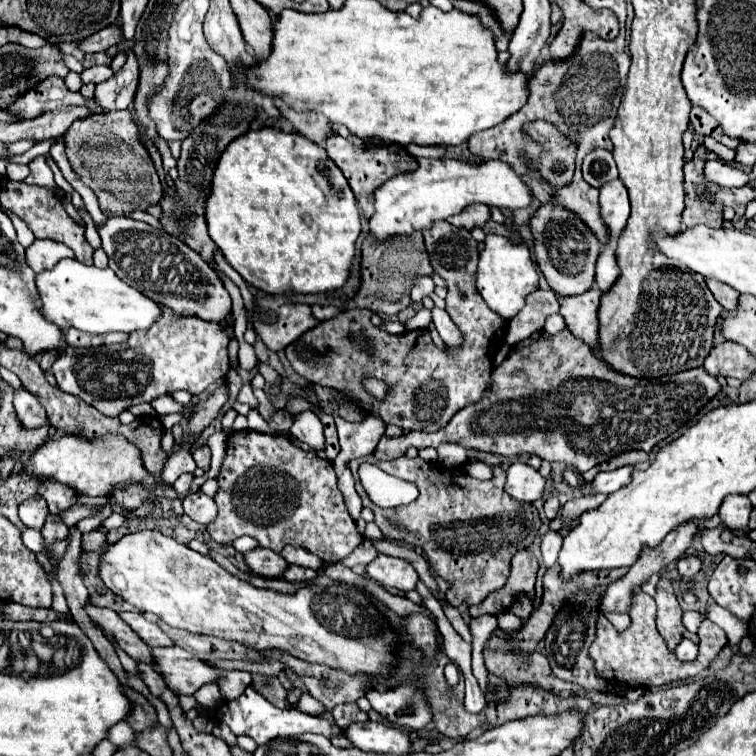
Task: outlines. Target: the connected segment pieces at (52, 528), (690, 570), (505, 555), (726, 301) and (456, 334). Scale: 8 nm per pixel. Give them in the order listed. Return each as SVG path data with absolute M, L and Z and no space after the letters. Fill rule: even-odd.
M48 514L40 534L44 538L44 546L50 546L54 540L64 540L68 536L68 526L60 520L58 514Z
M684 556L676 564L678 574L686 580L692 580L700 572L700 568L702 568L702 558L700 556Z
M364 456L352 460L350 470L356 478L356 492L360 494L362 504L376 514L376 526L388 540L398 544L408 542L424 550L430 568L450 582L446 600L452 606L460 606L462 602L468 606L480 604L490 592L502 588L508 582L512 556L528 548L540 528L540 516L534 504L516 502L504 492L504 474L500 468L494 468L494 478L486 482L470 478L462 468L452 470L440 466L438 462L426 462L422 458L410 460L406 456L390 462L380 462L374 456ZM362 462L370 462L390 476L416 484L420 496L406 506L378 508L370 502L360 484L358 466ZM392 524L404 526L404 532L396 530Z
M708 278L708 280L706 280L706 286L708 286L708 288L710 288L710 292L714 294L714 298L722 304L722 308L724 308L724 310L732 312L732 310L736 308L738 292L736 292L736 290L732 290L732 286L728 286L728 284L724 284L724 282L718 282L718 280L712 280L712 278Z
M434 306L434 308L432 308L432 320L434 320L434 326L436 326L438 334L442 336L442 340L444 340L448 346L460 346L462 334L460 334L460 330L456 328L456 324L448 318L446 310Z

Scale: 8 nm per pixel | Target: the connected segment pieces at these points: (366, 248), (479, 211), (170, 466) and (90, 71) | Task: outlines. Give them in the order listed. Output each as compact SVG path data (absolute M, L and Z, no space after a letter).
M412 232L408 236L390 236L382 242L374 238L366 238L362 244L362 284L354 300L350 300L346 308L370 308L376 312L384 312L394 316L402 312L410 304L410 286L414 286L420 274L432 274L430 258L424 248L424 240L420 232Z
M470 204L460 214L446 218L446 222L450 222L452 226L460 226L466 230L472 230L474 226L484 226L488 220L490 220L490 212L488 212L488 206L484 204Z
M186 448L174 450L168 456L168 460L160 472L160 482L166 486L172 486L178 480L178 476L182 476L186 472L194 472L194 468L196 468L196 464L194 464L190 450L186 450Z
M92 66L92 68L86 68L86 70L82 72L82 82L84 82L84 84L94 82L96 85L98 82L102 82L102 80L106 80L106 78L112 76L112 72L108 72L108 70L110 70L108 66Z

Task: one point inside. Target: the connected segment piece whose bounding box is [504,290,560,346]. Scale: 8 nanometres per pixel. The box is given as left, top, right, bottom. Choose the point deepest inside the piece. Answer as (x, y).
(539, 305)

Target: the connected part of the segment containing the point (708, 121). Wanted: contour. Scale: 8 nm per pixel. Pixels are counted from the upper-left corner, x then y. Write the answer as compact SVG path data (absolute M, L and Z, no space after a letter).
M694 106L692 112L690 112L690 124L692 124L694 132L698 132L698 134L702 134L702 136L712 136L712 138L716 138L718 142L726 144L728 148L736 148L736 146L740 144L740 140L734 140L734 138L724 136L720 124L718 124L706 110L702 110L702 108L698 108L698 106Z

